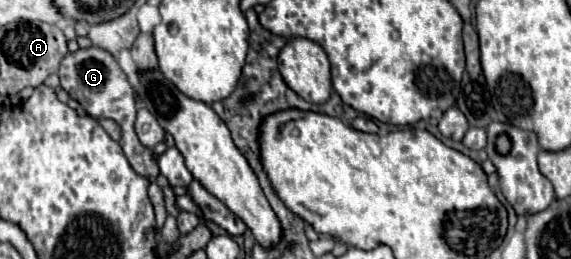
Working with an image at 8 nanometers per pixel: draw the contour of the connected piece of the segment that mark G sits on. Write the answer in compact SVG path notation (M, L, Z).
M90 46L90 48L78 48L76 52L68 52L58 68L58 78L60 78L60 86L70 94L70 98L76 98L82 108L86 110L88 116L100 120L100 118L108 118L114 120L120 128L122 128L122 136L120 136L120 146L130 162L130 166L146 178L156 178L158 172L158 164L152 160L152 152L146 146L140 144L140 140L136 138L134 132L134 118L136 118L136 98L134 98L134 88L130 86L126 74L122 72L122 68L118 66L116 58L98 48L98 46Z

